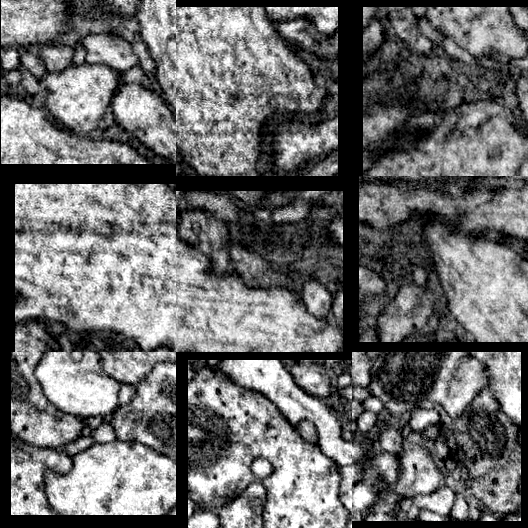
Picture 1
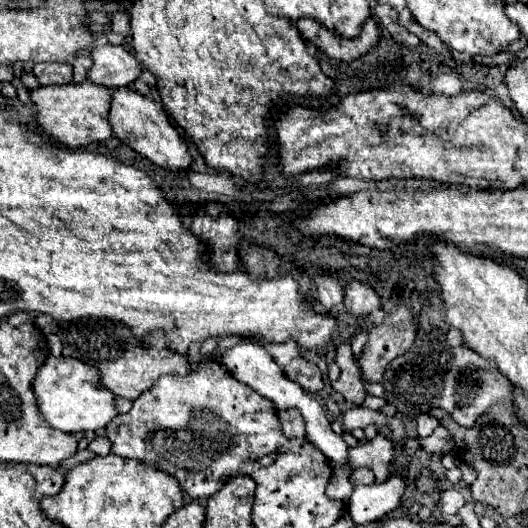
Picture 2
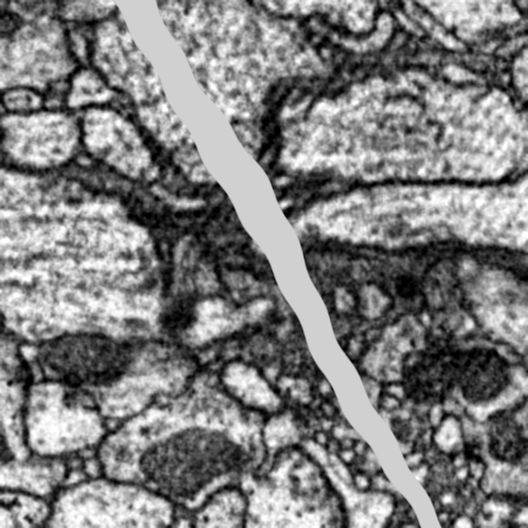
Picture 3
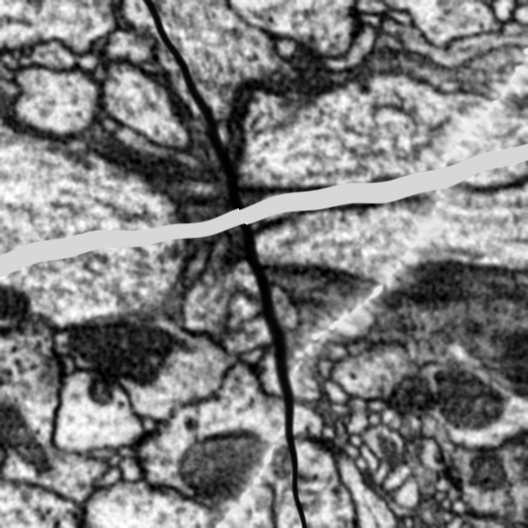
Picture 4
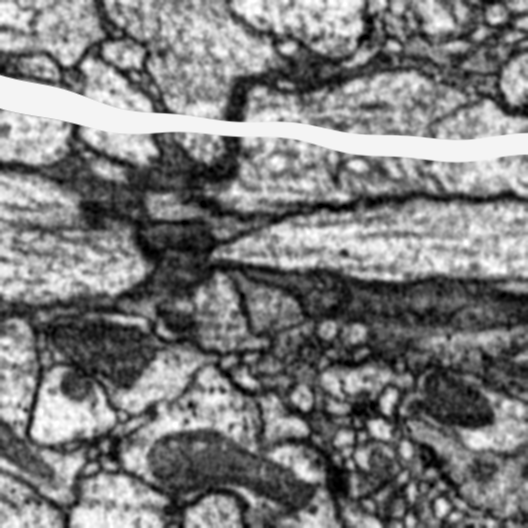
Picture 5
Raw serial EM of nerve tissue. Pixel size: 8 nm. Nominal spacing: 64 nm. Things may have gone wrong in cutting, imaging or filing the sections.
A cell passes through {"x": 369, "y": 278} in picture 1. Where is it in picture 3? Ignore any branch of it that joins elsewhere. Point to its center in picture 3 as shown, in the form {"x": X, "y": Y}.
{"x": 373, "y": 304}

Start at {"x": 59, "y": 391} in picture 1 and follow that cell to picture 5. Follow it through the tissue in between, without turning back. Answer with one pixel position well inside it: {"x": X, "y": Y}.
{"x": 71, "y": 405}

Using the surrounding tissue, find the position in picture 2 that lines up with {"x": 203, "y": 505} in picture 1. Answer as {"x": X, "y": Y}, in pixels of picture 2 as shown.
{"x": 191, "y": 498}

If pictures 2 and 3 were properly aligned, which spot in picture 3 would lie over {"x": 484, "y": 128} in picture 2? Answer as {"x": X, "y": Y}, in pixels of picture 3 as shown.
{"x": 485, "y": 122}

